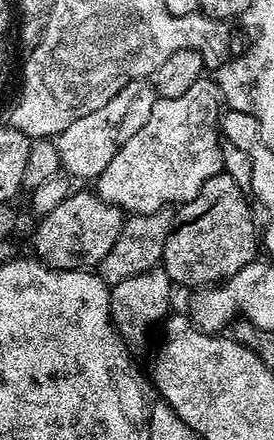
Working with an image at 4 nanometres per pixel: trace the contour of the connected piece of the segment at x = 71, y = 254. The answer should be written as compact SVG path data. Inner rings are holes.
M72 190L51 213L38 220L33 234L34 258L58 271L98 268L99 262L113 249L113 241L123 228L125 213L119 207L101 201L94 190Z

